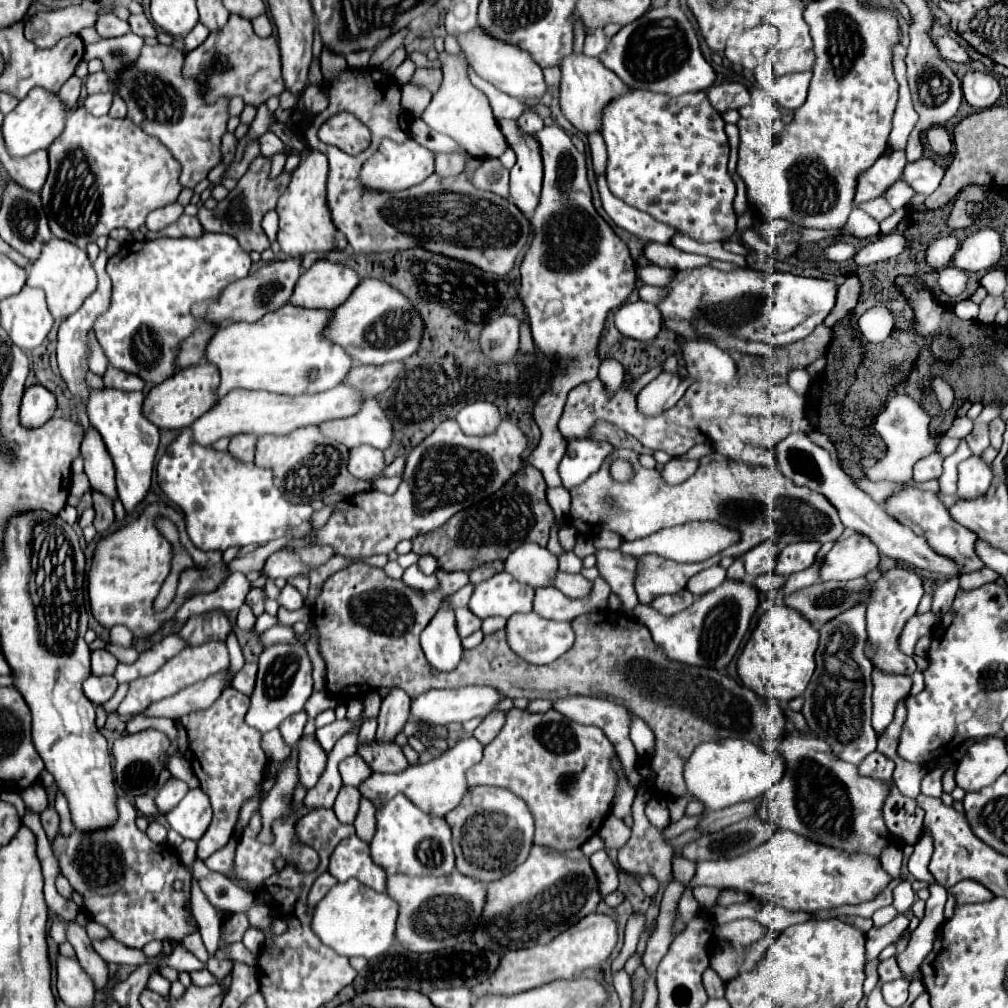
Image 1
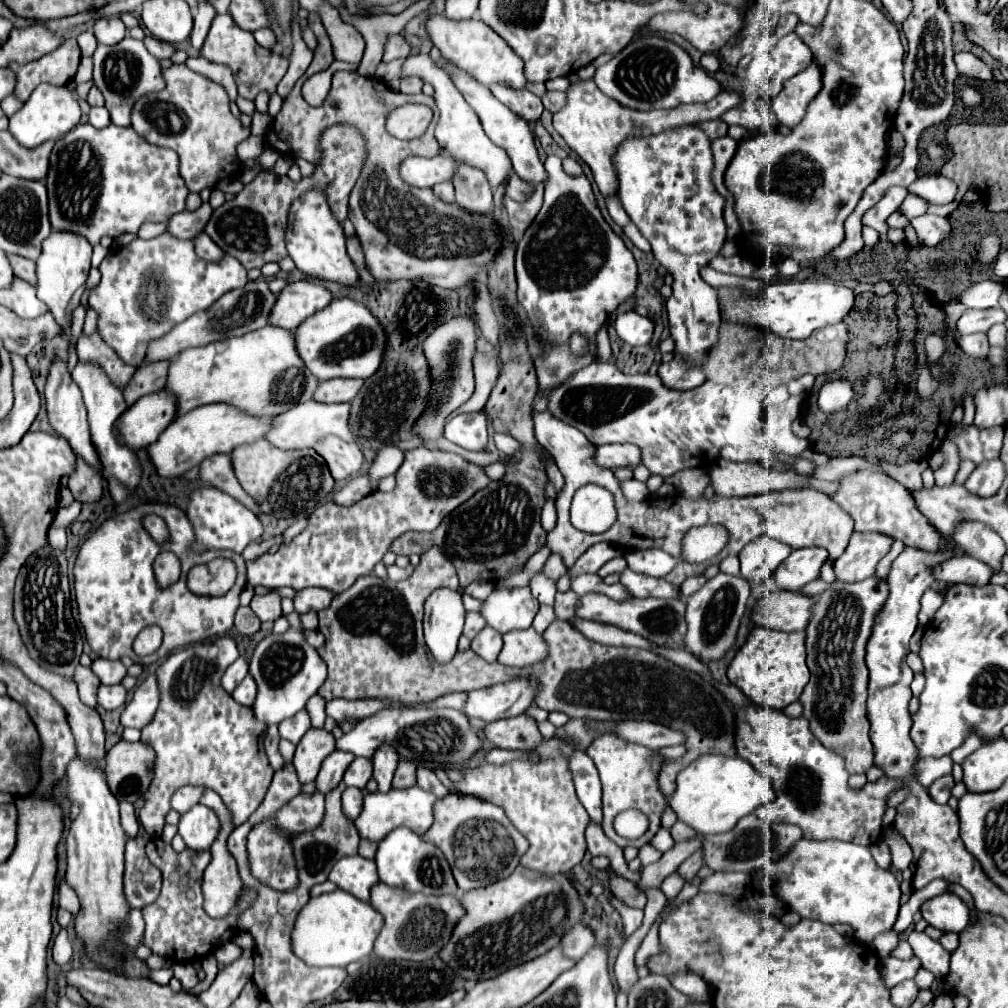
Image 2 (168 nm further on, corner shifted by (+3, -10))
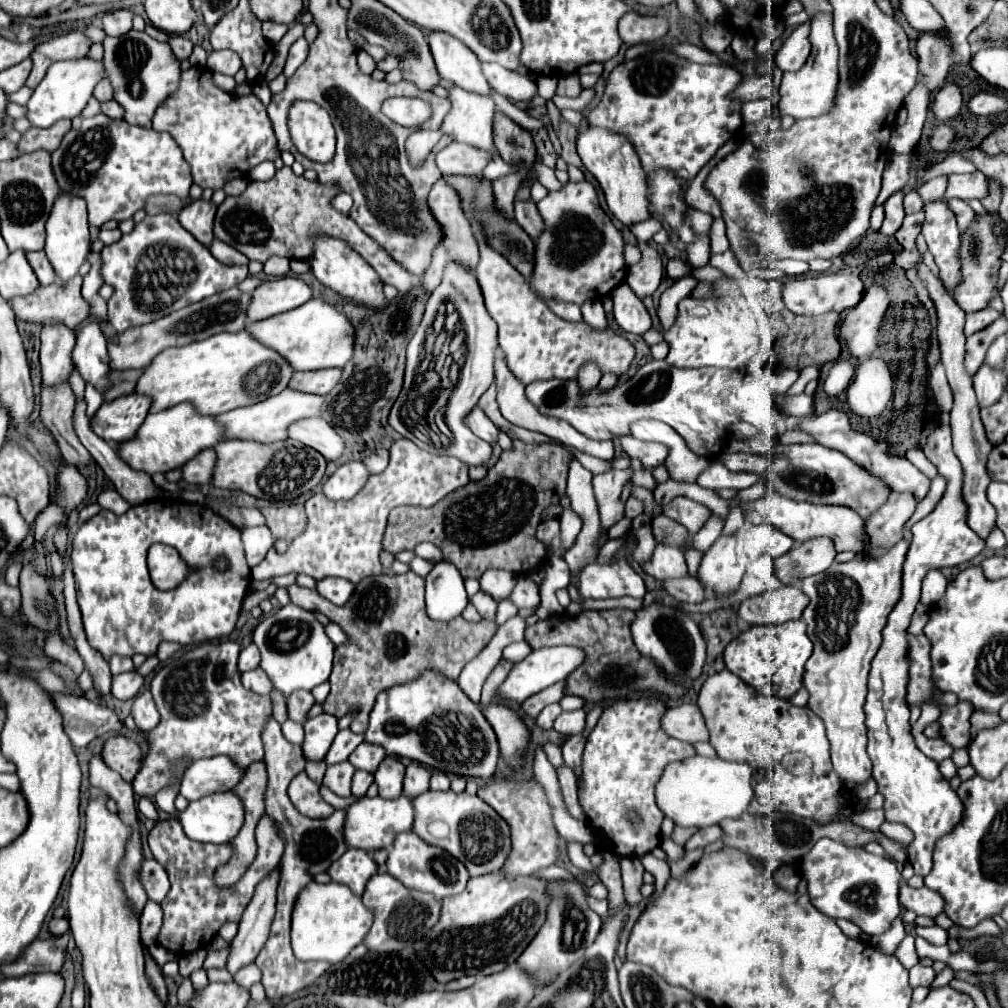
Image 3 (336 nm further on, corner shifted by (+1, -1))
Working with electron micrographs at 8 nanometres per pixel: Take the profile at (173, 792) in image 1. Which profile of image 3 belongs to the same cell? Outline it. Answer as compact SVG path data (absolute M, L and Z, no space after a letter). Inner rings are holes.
M212 756L196 760L184 774L180 794L186 800L200 800L214 792L226 792L232 790L240 778L244 776L244 770L228 756Z

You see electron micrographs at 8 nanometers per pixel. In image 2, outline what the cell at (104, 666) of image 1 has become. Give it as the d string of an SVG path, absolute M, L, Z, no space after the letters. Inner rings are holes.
M102 657L92 661L92 671L102 685L118 685L126 675L126 667L120 661L110 661Z

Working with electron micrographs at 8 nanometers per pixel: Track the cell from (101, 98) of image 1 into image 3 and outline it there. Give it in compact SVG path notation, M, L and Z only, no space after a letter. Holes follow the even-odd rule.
M108 100L102 104L102 112L110 118L122 118L124 116L124 108L116 102L116 100Z

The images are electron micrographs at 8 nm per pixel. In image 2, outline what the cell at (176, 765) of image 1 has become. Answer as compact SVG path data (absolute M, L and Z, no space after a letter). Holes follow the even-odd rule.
M206 789L204 795L200 797L200 803L214 809L220 823L222 823L222 829L220 829L220 835L216 839L216 843L210 847L210 853L212 853L212 859L210 859L210 865L206 867L204 871L204 911L208 915L214 915L214 917L226 917L230 915L230 911L236 907L236 901L238 901L238 893L240 893L240 877L236 875L236 863L232 863L232 855L228 855L228 849L226 849L226 839L228 835L232 833L232 823L228 819L228 809L224 807L220 795L216 795L212 789Z

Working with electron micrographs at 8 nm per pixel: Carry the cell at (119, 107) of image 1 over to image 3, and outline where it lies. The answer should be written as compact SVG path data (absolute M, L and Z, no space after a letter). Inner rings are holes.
M130 30L124 36L108 36L104 40L104 68L106 76L114 86L114 100L118 100L126 116L124 120L130 124L138 124L142 128L150 128L154 110L178 90L180 84L180 62L174 56L172 48L166 42L158 42L150 38L146 32Z

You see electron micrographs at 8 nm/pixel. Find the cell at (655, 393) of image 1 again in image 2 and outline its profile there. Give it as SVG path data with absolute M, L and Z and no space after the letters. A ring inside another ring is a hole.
M674 357L674 361L660 365L658 375L664 383L664 387L674 391L690 391L694 387L700 387L706 381L704 369L700 371L684 371L684 363Z

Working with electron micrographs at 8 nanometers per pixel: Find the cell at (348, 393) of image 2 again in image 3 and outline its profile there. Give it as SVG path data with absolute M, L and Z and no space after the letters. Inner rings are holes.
M326 368L326 370L312 370L312 372L296 372L292 374L288 388L308 394L326 394L334 388L334 382L342 376L340 368Z

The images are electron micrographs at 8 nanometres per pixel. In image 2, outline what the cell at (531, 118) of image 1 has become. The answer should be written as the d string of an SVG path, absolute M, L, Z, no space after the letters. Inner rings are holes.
M492 85L490 91L504 103L508 105L510 111L514 111L518 117L522 117L528 123L534 123L540 119L544 107L540 97L536 97L534 93L530 93L528 89L524 91L516 91L512 87L504 87L504 85Z

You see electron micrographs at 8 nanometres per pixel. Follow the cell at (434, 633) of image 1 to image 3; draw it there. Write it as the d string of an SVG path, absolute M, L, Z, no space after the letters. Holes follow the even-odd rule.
M446 560L436 562L426 576L426 608L430 618L444 622L452 620L462 614L466 604L468 594L458 568Z

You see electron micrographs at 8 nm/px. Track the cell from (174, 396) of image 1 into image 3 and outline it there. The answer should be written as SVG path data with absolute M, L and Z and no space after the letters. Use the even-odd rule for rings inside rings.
M128 394L112 402L104 402L90 420L90 428L106 442L126 442L134 438L138 426L148 416L148 408L150 398L140 394Z

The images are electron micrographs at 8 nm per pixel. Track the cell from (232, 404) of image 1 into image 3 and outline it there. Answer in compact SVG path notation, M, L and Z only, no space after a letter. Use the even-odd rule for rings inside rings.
M184 402L166 408L162 412L148 414L144 424L138 428L136 436L132 440L118 444L116 452L132 470L146 474L156 474L156 472L164 474L174 468L180 468L184 462L192 460L200 450L212 448L220 440L222 440L222 426L218 426L212 416L202 416L194 410L192 404Z

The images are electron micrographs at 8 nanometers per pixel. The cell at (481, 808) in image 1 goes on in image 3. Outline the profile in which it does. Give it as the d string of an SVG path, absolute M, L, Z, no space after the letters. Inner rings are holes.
M426 792L412 800L414 824L412 832L424 842L444 848L454 858L464 862L470 876L482 876L498 872L510 854L510 828L498 816L492 806L482 802L478 796L468 796L466 792Z

